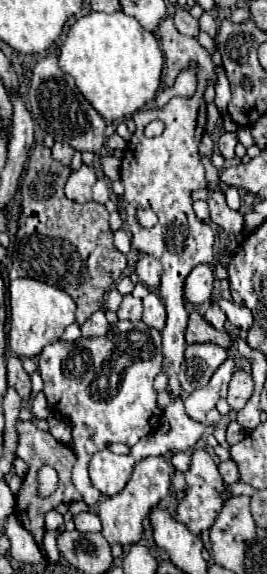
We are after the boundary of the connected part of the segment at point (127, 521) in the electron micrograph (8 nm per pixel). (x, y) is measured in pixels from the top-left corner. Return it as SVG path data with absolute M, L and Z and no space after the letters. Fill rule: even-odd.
M154 456L154 458L144 458L142 462L136 464L130 482L126 488L112 498L106 498L98 506L98 516L102 520L102 534L110 544L122 544L130 546L136 544L142 536L142 520L148 516L150 508L156 506L162 498L170 494L170 478L174 474L172 464L164 456Z

